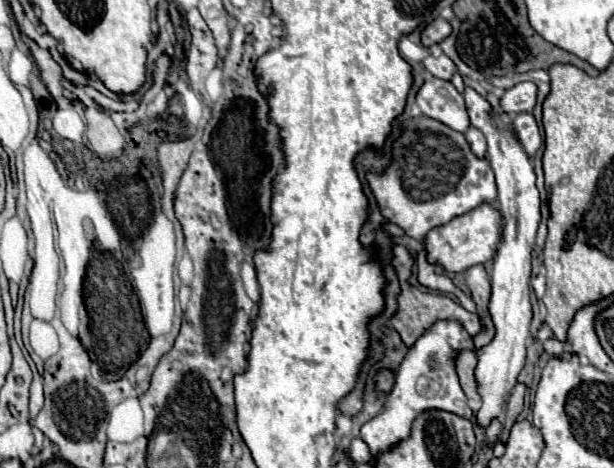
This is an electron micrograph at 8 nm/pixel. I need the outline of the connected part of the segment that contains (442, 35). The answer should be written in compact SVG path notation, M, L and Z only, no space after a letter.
M437 17L431 25L427 25L425 27L425 31L421 33L421 43L425 45L425 47L431 47L431 45L435 45L435 43L441 43L443 39L447 39L451 35L451 23L449 21L445 21L445 19L441 19L441 17Z

